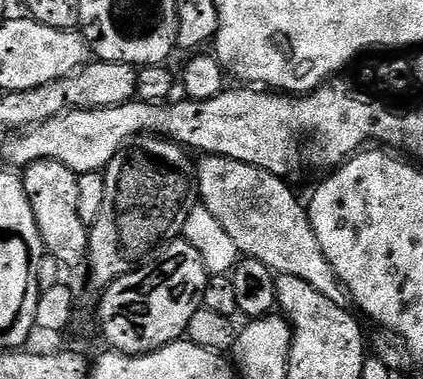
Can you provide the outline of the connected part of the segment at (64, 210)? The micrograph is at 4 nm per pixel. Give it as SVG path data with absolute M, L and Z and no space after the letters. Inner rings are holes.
M40 160L25 167L20 177L24 192L32 204L36 224L40 228L42 244L47 255L50 254L62 266L78 266L87 261L90 249L90 232L80 220L80 184L78 175L64 164L52 160Z

